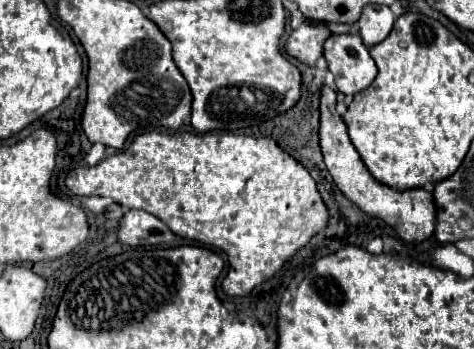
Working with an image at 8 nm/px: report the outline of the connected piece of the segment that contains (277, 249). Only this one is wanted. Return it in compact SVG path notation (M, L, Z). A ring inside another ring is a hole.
M147 132L147 134L141 134L133 140L133 144L129 148L125 148L123 152L119 154L113 154L113 156L107 156L103 162L99 162L97 166L91 166L91 168L75 168L67 174L67 180L65 180L67 188L73 192L73 194L79 194L79 196L109 196L113 198L117 204L121 204L125 210L131 210L131 208L139 208L139 210L145 210L149 214L157 214L157 218L161 218L177 236L181 238L191 238L191 240L197 240L197 242L203 242L203 244L209 244L209 246L217 246L221 248L227 256L229 256L229 272L225 276L225 280L221 282L223 286L223 292L229 294L229 296L247 296L255 286L267 282L267 278L273 278L275 272L279 272L315 234L319 234L321 230L327 228L327 222L329 222L329 210L317 190L317 184L315 180L311 178L311 174L307 172L307 168L297 162L291 154L287 154L283 148L277 146L277 142L273 138L269 137L253 137L253 136L235 136L235 134L215 134L215 132L209 132L209 134L189 134L189 132Z

